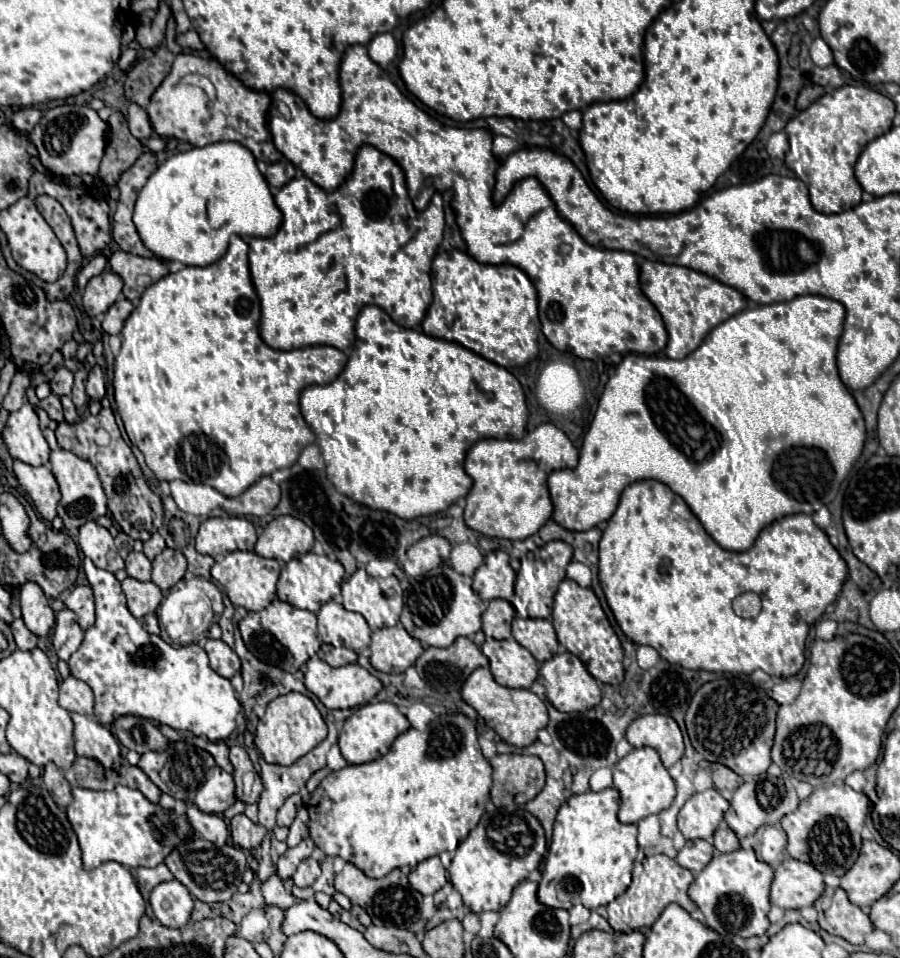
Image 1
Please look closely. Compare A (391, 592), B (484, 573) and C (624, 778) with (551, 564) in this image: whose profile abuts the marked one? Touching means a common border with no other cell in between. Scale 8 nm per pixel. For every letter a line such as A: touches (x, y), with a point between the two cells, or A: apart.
A: apart
B: touches (514, 583)
C: apart

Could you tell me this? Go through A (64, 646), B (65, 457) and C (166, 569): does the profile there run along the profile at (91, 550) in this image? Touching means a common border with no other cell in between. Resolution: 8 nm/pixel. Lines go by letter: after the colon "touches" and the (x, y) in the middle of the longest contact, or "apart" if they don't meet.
A: apart
B: touches (83, 524)
C: apart

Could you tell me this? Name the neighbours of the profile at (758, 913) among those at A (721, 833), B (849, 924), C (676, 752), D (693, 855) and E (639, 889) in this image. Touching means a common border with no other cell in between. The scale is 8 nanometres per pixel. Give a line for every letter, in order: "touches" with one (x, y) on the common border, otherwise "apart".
A: touches (731, 851)
B: apart
C: apart
D: touches (705, 865)
E: touches (689, 895)

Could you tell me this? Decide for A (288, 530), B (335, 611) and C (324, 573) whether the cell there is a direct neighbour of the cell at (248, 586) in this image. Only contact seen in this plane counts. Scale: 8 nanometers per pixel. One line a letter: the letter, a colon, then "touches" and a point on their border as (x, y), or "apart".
A: touches (268, 557)
B: apart
C: touches (277, 580)

